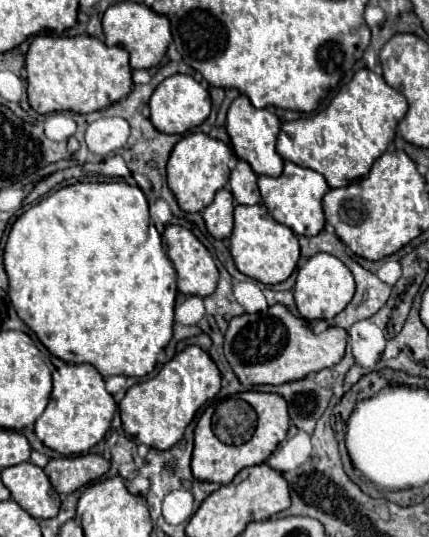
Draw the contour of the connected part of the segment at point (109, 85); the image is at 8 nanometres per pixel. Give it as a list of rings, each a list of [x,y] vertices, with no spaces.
[[[35,36],[25,56],[27,94],[29,104],[39,114],[51,112],[95,112],[115,104],[131,92],[131,66],[127,50],[119,46],[105,46],[93,36]]]

